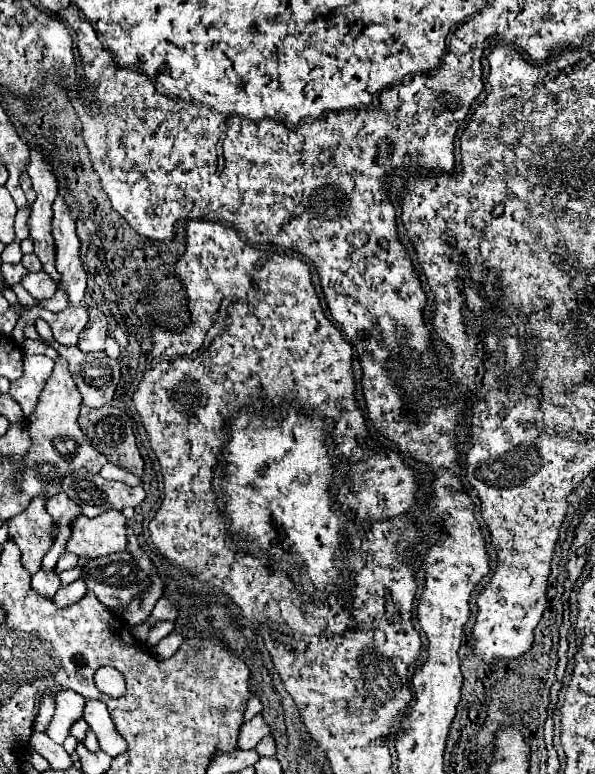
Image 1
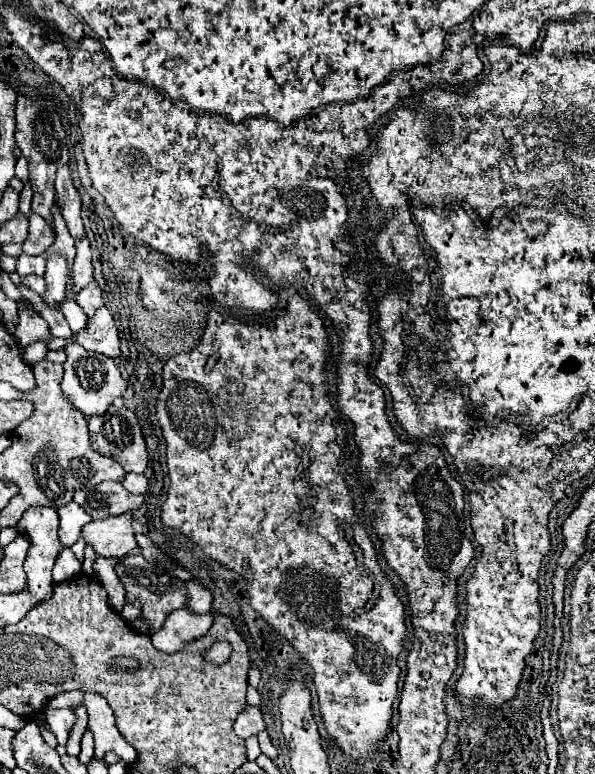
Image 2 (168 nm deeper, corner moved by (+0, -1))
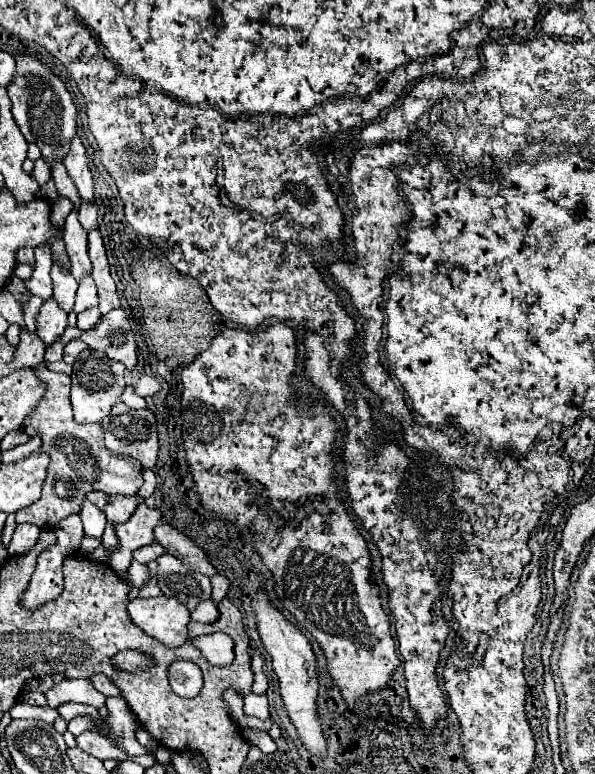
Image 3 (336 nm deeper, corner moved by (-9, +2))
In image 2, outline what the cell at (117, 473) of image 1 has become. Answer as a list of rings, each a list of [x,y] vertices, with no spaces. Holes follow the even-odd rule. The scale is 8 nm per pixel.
[[[127,474],[125,480],[123,480],[123,486],[131,494],[145,494],[145,490],[147,490],[147,478],[143,474]]]

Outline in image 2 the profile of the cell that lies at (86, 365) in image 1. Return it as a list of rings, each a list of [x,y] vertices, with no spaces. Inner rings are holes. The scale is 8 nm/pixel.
[[[77,342],[65,346],[67,362],[65,362],[65,378],[61,382],[61,390],[65,392],[67,400],[85,416],[99,416],[103,414],[117,396],[121,396],[127,388],[127,382],[123,380],[119,368],[115,362],[103,354],[87,352]]]

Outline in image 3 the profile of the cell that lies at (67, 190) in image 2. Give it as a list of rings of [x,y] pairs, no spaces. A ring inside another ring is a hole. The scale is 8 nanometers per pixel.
[[[76,137],[70,145],[70,153],[64,157],[64,167],[68,171],[68,175],[72,177],[82,201],[88,201],[92,203],[94,201],[94,195],[92,195],[92,173],[88,169],[88,157],[86,157],[86,149],[82,145],[82,141]]]

